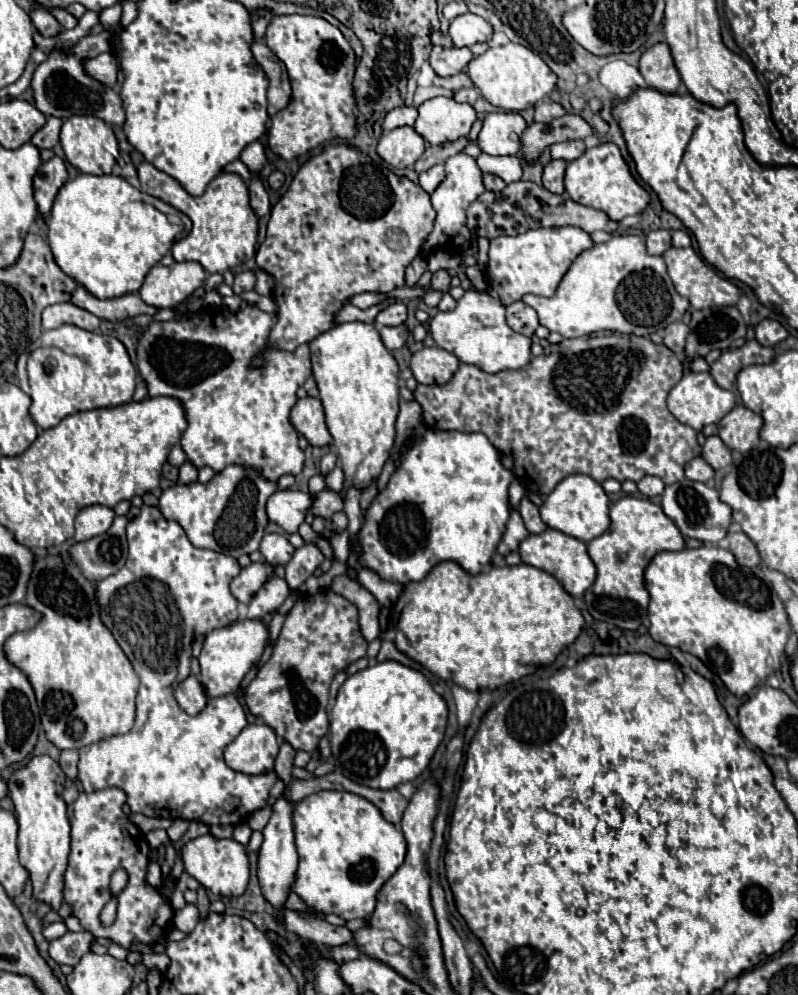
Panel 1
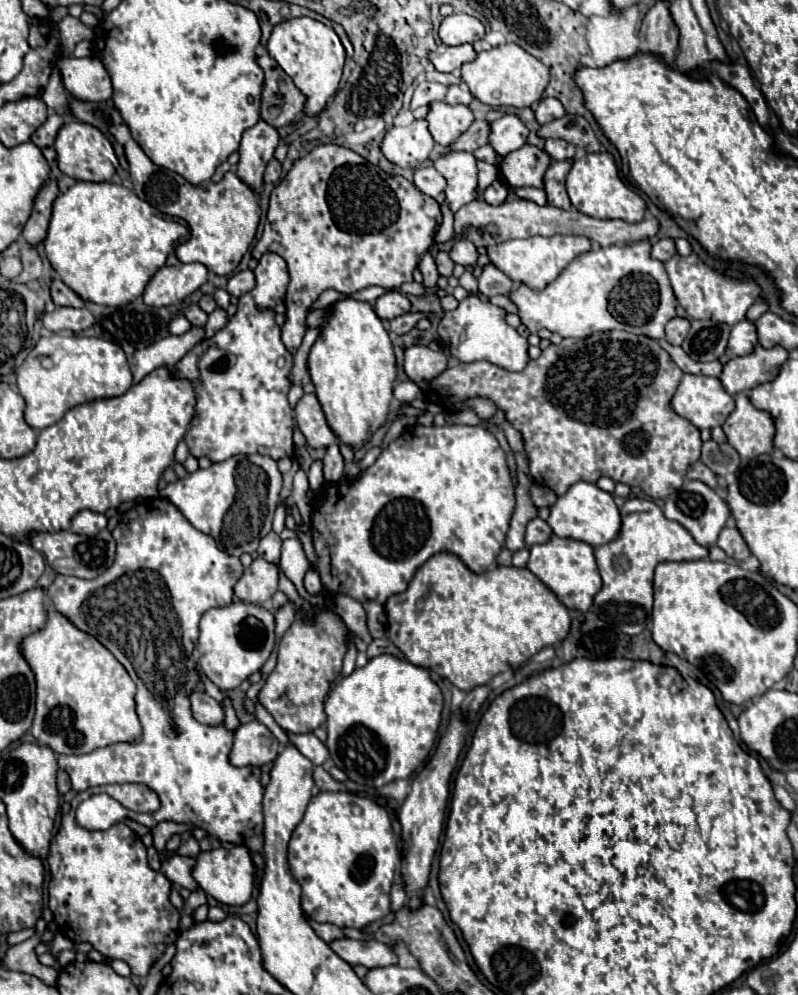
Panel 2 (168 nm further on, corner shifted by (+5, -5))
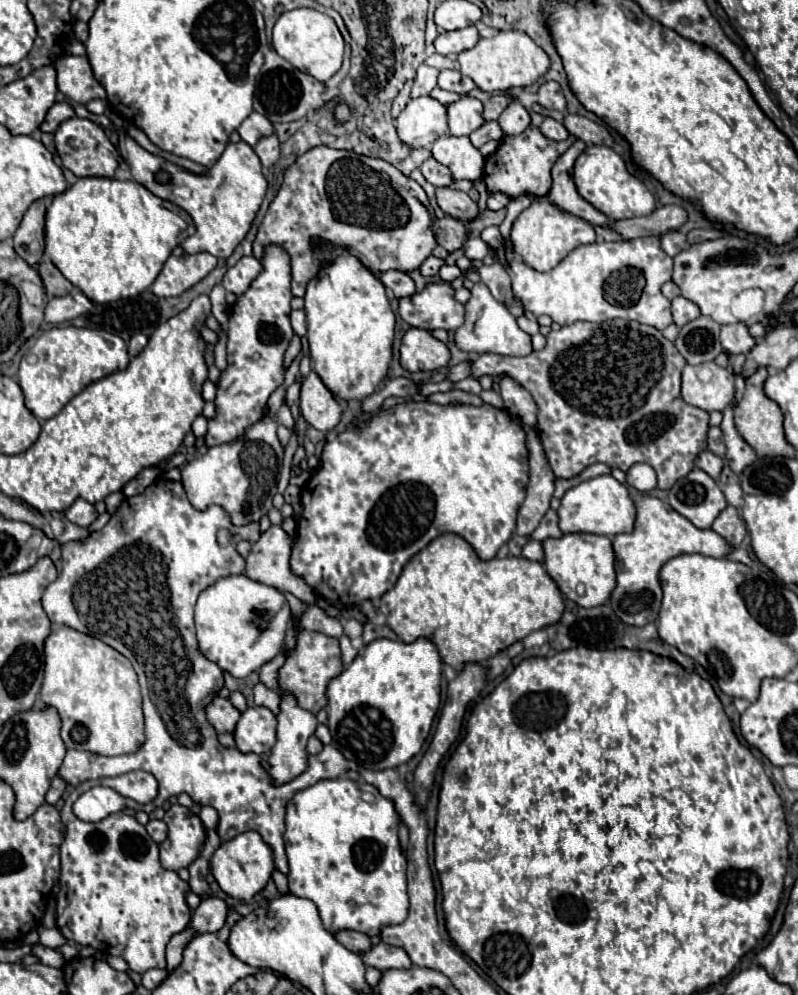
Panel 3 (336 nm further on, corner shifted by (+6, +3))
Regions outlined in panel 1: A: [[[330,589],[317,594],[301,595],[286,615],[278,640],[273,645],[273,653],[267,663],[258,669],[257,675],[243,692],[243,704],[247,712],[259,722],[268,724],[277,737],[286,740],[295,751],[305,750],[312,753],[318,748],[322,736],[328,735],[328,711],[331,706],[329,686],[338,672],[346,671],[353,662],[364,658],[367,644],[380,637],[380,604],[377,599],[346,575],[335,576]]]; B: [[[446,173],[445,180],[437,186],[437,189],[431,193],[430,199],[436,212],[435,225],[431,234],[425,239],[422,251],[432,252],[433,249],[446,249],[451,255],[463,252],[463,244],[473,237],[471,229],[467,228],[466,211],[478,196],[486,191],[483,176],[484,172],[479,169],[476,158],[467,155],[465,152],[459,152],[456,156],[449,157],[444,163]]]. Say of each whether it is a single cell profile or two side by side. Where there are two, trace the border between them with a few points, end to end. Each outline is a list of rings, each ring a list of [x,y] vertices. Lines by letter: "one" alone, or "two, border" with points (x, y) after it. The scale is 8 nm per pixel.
A: two, border (330, 589), (348, 599), (356, 607), (359, 629), (367, 643)
B: one

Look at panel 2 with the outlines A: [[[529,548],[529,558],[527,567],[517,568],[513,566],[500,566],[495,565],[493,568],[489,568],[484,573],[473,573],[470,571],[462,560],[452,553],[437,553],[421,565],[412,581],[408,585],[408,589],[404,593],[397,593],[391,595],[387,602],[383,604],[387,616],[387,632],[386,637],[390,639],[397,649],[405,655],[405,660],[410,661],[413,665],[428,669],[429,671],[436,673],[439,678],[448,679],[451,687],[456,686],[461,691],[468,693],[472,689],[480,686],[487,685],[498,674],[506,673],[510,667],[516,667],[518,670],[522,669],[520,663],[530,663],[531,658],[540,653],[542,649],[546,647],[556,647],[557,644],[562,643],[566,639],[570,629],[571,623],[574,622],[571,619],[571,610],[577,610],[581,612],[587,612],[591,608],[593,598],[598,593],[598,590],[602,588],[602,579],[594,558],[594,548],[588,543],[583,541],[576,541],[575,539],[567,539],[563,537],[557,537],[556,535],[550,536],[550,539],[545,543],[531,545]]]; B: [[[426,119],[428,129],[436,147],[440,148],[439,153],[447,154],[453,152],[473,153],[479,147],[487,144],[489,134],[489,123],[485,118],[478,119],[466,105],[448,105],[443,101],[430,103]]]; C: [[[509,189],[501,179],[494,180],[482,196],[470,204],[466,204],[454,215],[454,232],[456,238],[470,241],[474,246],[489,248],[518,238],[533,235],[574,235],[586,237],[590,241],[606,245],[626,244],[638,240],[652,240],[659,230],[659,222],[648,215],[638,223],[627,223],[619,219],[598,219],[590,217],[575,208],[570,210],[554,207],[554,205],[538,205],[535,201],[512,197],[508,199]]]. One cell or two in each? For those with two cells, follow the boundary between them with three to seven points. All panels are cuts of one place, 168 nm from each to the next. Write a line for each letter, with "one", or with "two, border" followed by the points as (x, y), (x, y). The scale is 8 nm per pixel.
A: two, border (526, 567), (549, 588), (570, 610)
B: two, border (475, 118), (451, 143), (440, 149)
C: two, border (480, 198), (491, 204), (498, 204), (507, 199)

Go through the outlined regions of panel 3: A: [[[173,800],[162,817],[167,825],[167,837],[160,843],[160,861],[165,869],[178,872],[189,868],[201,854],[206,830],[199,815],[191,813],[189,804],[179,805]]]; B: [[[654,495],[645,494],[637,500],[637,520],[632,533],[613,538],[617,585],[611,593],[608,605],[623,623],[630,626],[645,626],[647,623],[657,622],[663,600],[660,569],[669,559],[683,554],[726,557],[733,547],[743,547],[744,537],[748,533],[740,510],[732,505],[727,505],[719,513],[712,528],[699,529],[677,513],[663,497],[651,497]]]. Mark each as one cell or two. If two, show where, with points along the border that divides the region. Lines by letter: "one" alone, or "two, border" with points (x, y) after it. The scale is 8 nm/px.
A: one
B: two, border (712, 527), (722, 537), (732, 547)

